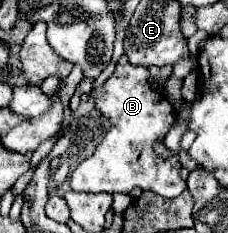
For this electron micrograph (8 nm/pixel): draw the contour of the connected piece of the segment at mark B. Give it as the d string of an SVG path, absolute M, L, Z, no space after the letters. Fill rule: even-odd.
M122 56L116 64L114 74L94 90L96 108L110 118L110 130L102 144L96 148L96 152L80 162L72 176L70 176L70 188L74 192L124 192L130 194L132 188L142 188L156 192L164 198L178 196L186 182L180 178L180 162L178 158L160 158L154 154L152 146L154 142L162 140L170 126L174 124L174 108L162 96L160 92L152 90L148 84L148 68L144 66L132 66L126 56Z

